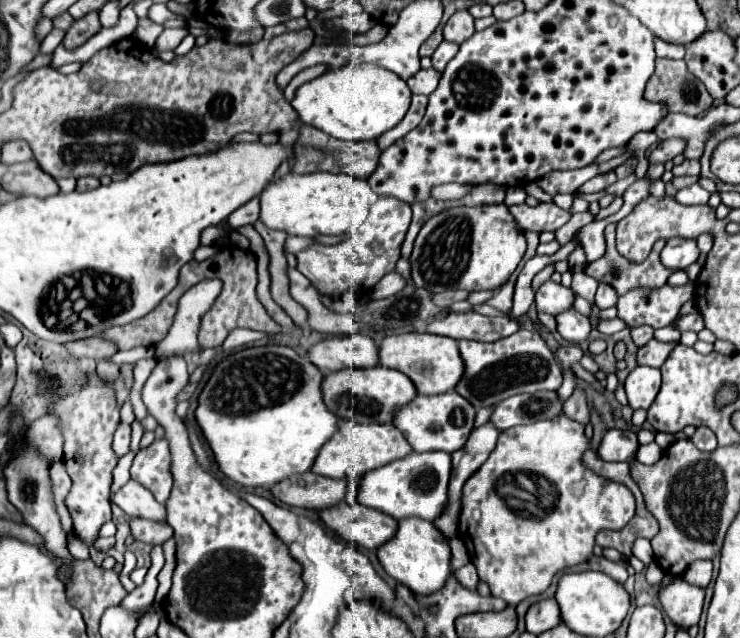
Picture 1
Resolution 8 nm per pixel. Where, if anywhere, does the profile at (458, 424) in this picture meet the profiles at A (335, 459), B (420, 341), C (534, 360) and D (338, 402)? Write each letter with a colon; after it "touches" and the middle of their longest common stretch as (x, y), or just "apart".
A: touches (403, 435)
B: touches (434, 394)
C: touches (465, 399)
D: touches (401, 407)

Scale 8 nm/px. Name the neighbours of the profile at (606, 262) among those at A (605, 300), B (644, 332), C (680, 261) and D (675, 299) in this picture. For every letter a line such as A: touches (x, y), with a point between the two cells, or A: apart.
A: touches (611, 287)
B: apart
C: touches (660, 255)
D: touches (645, 287)

